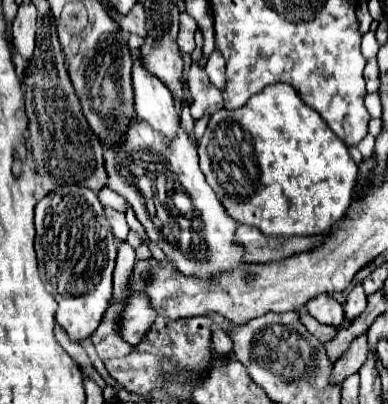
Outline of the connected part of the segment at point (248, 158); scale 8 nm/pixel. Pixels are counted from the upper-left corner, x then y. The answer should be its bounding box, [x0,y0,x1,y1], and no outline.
[198,83,358,237]

